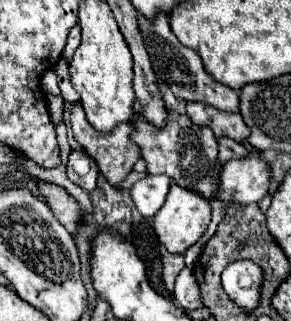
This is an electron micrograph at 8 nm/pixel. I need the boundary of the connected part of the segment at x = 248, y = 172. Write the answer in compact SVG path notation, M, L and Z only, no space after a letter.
M249 150L241 160L229 160L221 170L221 194L227 204L259 202L269 192L271 166L259 150Z

